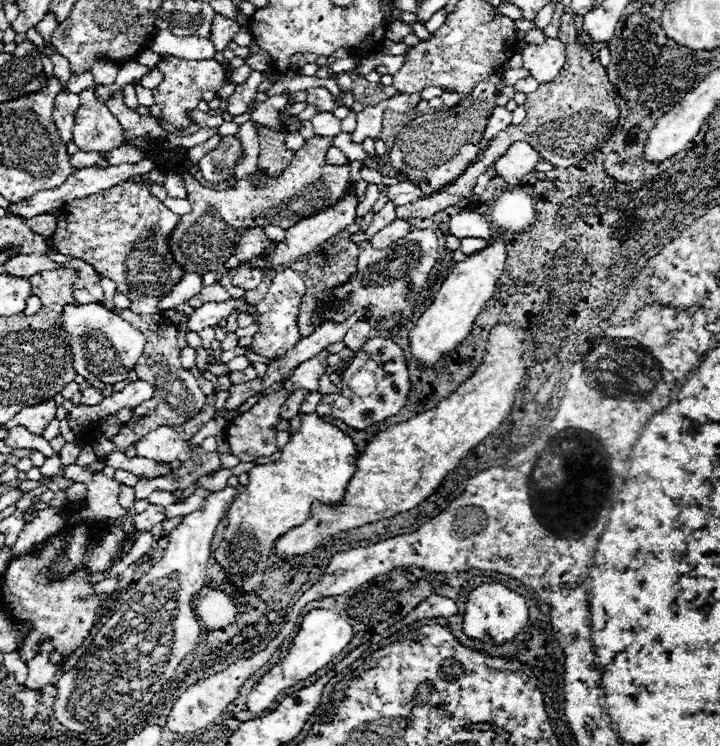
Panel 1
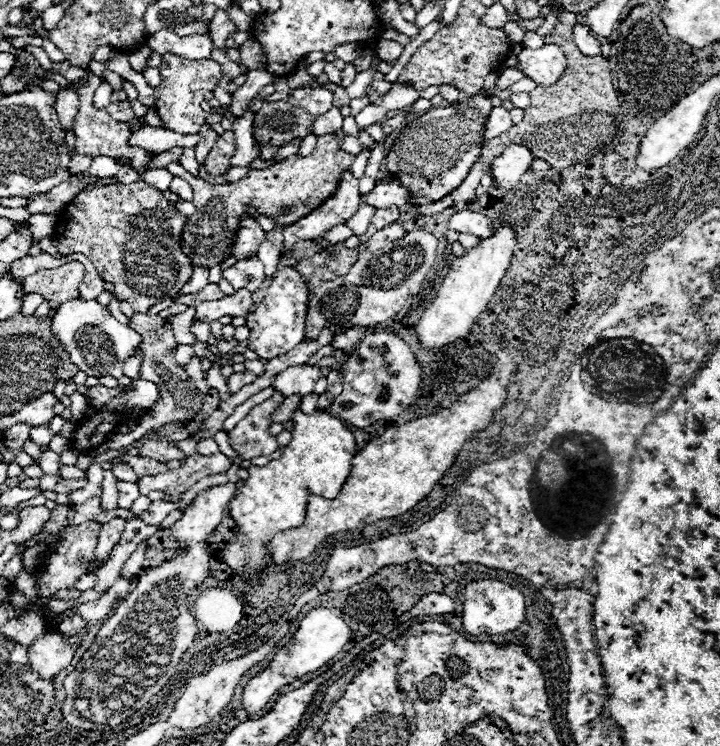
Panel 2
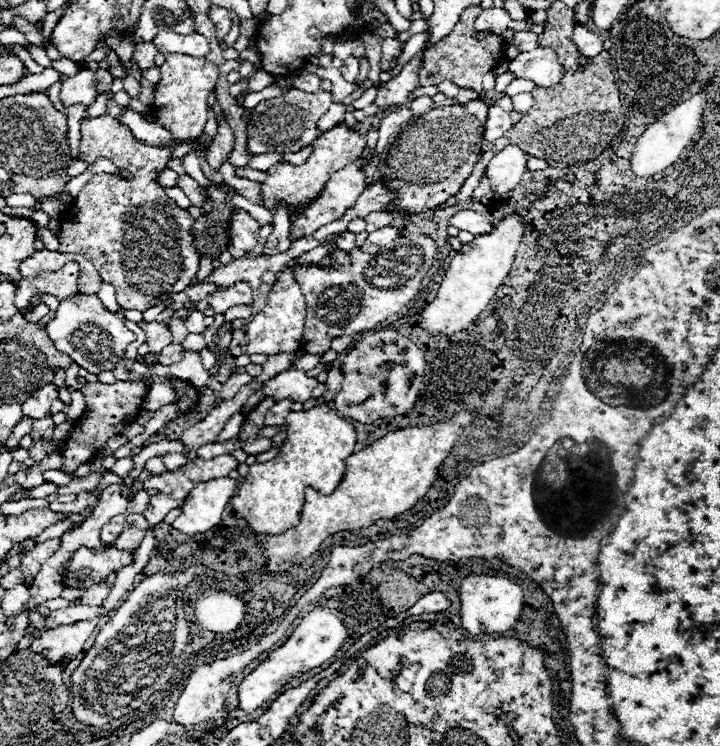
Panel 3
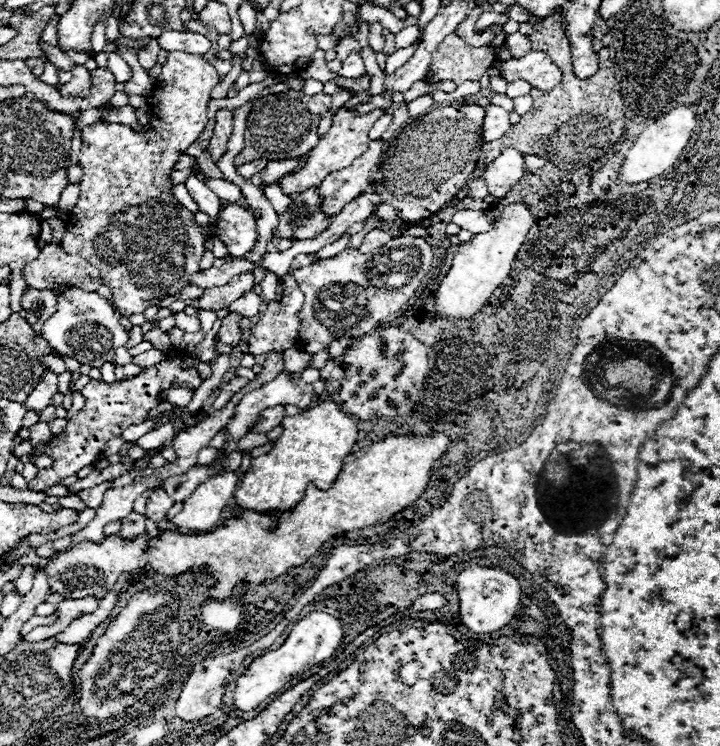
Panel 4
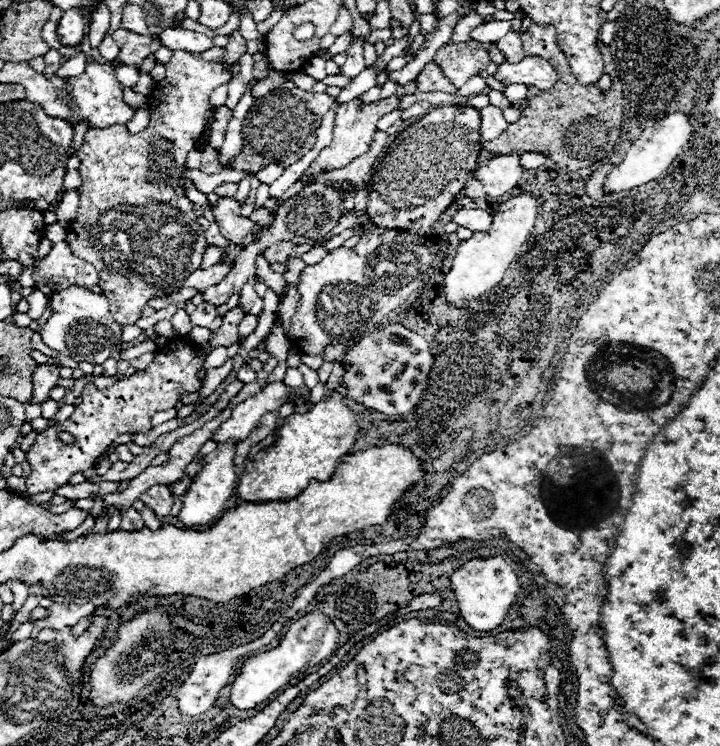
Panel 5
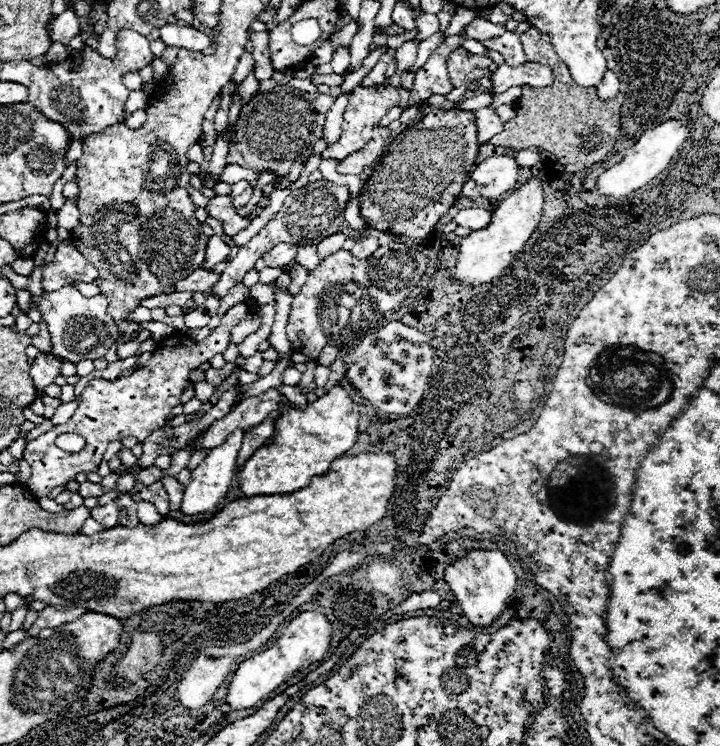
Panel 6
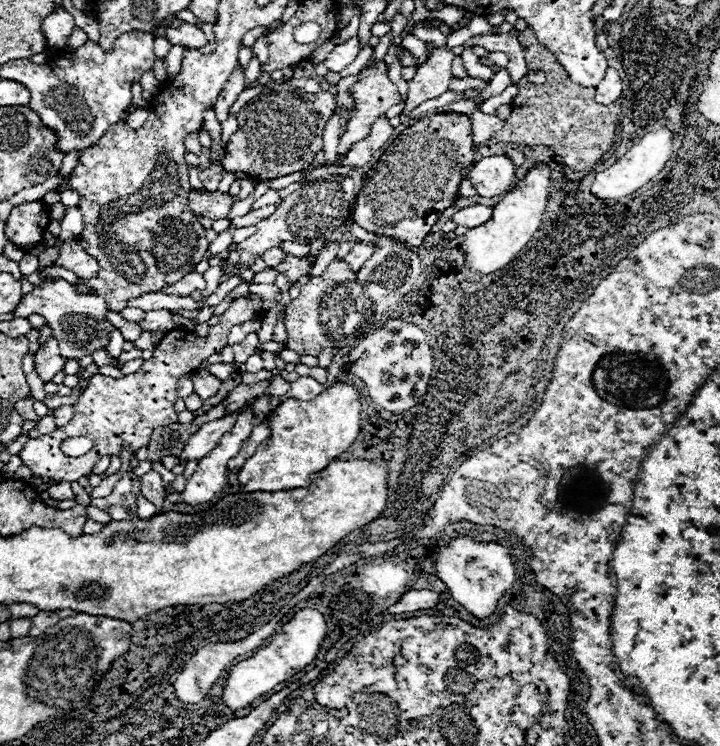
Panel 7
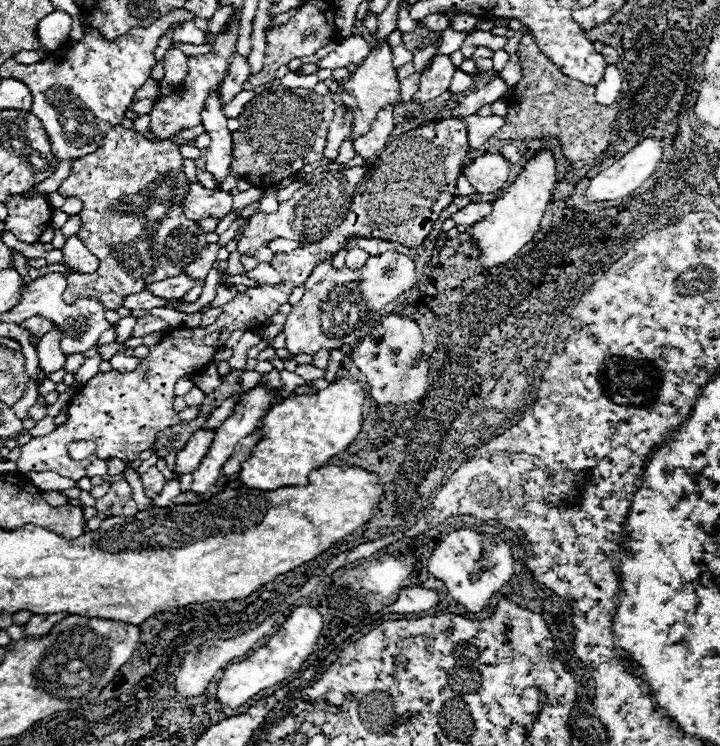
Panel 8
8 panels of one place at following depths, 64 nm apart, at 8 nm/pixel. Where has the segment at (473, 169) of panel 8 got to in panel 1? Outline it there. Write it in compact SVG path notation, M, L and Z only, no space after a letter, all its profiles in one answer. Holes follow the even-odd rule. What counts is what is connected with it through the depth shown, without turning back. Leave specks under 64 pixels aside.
M514 142L496 162L494 170L508 186L516 186L524 174L530 174L540 160L538 152L528 142Z

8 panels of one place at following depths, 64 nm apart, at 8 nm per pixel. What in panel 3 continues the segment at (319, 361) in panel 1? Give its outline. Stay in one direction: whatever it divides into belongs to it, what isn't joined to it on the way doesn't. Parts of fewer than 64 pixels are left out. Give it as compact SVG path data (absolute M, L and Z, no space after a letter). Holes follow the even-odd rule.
M284 370L248 398L248 402L242 406L244 418L248 418L252 410L266 398L274 398L274 402L290 400L304 404L306 400L312 398L314 388L316 388L316 378L308 378L306 372L298 370Z

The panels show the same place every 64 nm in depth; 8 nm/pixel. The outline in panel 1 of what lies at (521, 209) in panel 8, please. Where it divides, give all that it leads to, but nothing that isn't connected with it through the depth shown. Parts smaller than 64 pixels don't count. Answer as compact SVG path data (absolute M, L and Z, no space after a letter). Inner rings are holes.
M490 240L486 248L466 256L466 260L456 262L452 266L452 272L442 282L434 302L410 330L410 350L416 358L420 358L426 364L434 364L444 354L454 350L470 334L470 326L474 324L476 316L482 312L482 308L496 290L496 282L504 272L506 258L508 258L506 240L504 242Z

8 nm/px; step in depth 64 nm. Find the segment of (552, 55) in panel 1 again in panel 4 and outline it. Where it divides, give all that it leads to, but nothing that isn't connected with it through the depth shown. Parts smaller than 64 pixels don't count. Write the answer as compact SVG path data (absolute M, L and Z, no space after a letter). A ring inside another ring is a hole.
M528 52L520 60L512 58L502 62L500 76L506 78L506 82L526 80L538 90L550 90L560 82L562 72L554 62L550 62L546 52Z

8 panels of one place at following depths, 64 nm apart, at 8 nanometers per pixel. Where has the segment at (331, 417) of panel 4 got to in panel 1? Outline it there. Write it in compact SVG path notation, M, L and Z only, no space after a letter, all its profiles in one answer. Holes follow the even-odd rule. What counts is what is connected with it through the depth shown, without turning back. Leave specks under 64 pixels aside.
M316 412L300 414L300 420L298 432L294 432L290 442L282 448L282 458L272 464L254 466L248 472L250 484L240 488L238 498L234 498L228 510L226 542L214 552L216 562L244 592L254 592L260 586L274 550L274 540L310 517L312 500L340 502L356 470L358 450L348 434Z

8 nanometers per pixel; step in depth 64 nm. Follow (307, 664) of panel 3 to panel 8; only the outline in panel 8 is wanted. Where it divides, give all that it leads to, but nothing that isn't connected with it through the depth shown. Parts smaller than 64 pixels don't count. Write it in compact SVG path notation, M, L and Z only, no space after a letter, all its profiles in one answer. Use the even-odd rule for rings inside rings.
M296 606L290 616L286 618L286 622L280 626L280 630L270 638L270 642L262 648L258 648L250 658L246 658L244 662L238 664L230 664L224 670L222 680L218 682L218 690L216 690L216 700L220 704L226 704L230 708L238 708L242 706L248 698L252 698L254 694L282 682L284 678L296 674L300 670L300 666L304 664L304 660L312 654L312 646L316 644L320 632L322 632L322 616L312 608L312 606Z

